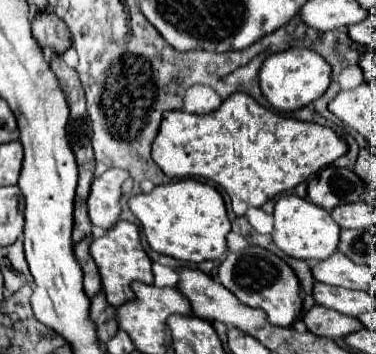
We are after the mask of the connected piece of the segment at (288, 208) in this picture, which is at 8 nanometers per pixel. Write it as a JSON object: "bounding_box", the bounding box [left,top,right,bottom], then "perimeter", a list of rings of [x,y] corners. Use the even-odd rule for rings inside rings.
{"bounding_box":[273,195,339,261],"perimeter":[[[283,195],[275,203],[275,229],[273,229],[273,241],[275,245],[287,253],[289,257],[303,259],[303,261],[323,261],[329,255],[337,251],[339,243],[339,227],[333,223],[333,217],[323,207],[313,205],[311,201],[305,201],[297,195]]]}

